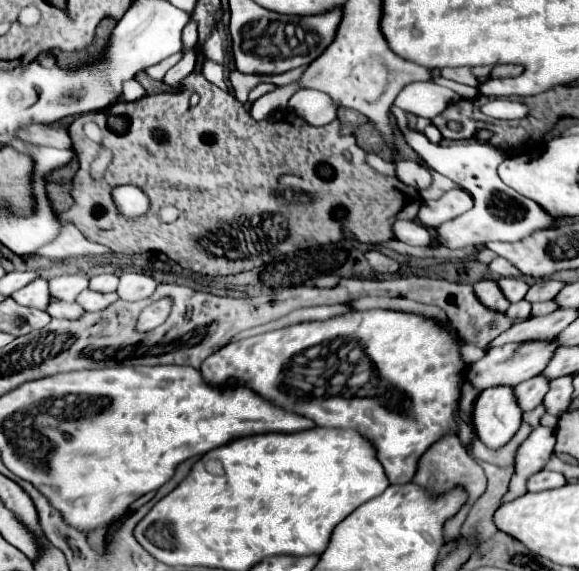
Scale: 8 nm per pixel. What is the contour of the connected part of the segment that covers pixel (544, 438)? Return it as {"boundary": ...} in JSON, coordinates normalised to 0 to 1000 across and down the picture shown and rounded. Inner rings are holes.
{"boundary":[[[927,746],[893,785],[889,792],[889,830],[879,844],[879,858],[876,865],[865,872],[862,886],[886,879],[889,872],[903,869],[910,862],[910,841],[934,827],[945,813],[945,806],[955,795],[955,781],[959,781],[959,757],[955,750],[945,746]]]}

